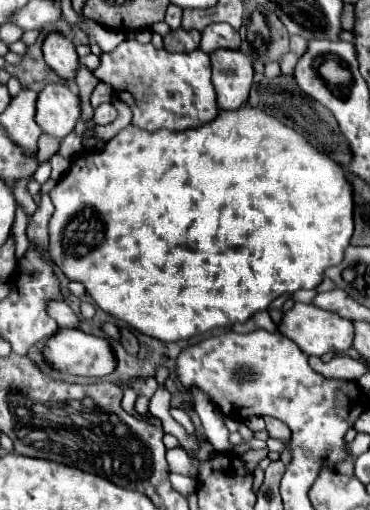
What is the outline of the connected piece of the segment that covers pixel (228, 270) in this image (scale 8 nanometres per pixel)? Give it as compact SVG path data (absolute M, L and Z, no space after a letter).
M239 107L237 111L219 111L219 115L197 127L185 131L141 131L137 127L125 127L119 131L101 151L85 151L71 163L67 175L49 191L55 205L53 221L49 223L49 253L53 253L55 265L71 279L81 281L97 307L125 321L137 331L155 337L159 341L191 339L197 333L207 333L215 327L231 327L245 323L255 313L265 311L269 303L283 293L295 293L299 289L317 289L325 277L325 269L343 261L343 253L349 247L353 235L353 187L345 177L345 169L337 165L325 153L313 149L299 133L281 125L273 115L257 107Z

